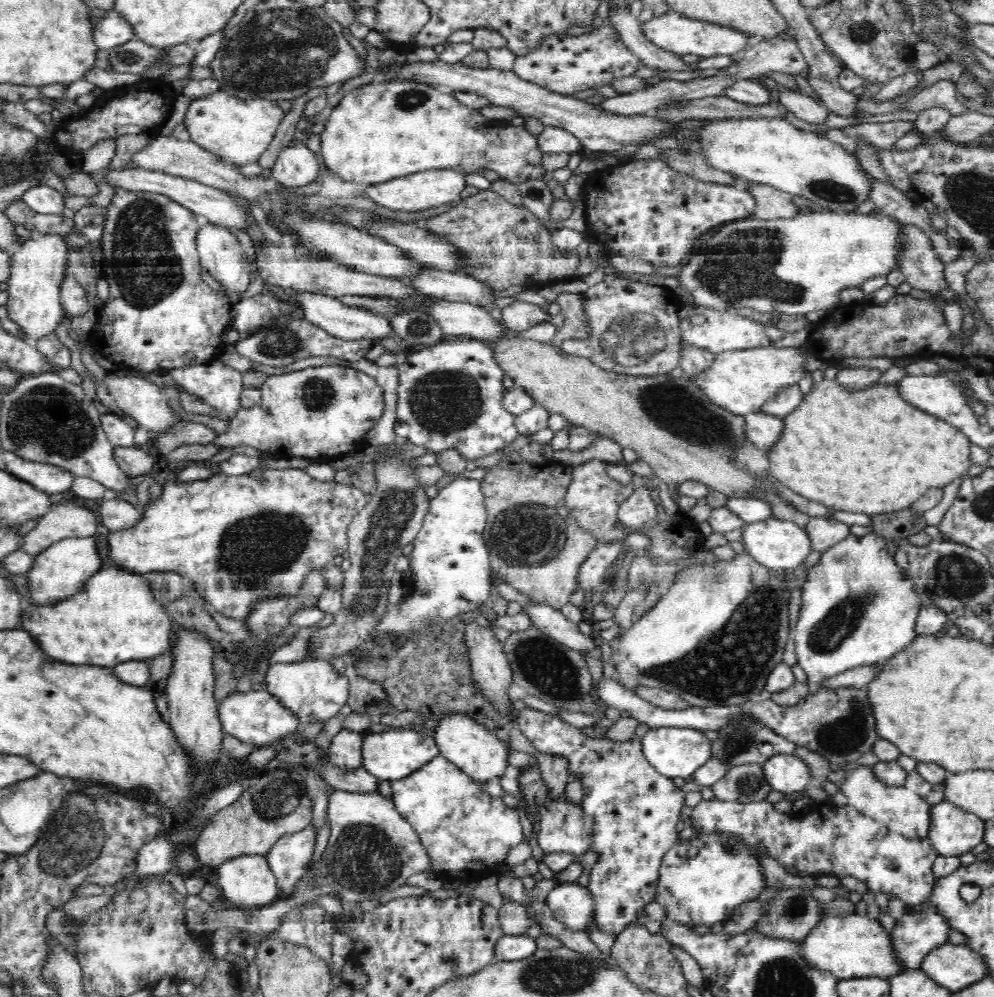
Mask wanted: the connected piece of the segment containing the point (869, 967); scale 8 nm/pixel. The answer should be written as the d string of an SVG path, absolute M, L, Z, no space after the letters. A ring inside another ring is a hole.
M856 912L841 918L827 916L820 919L815 927L801 940L801 957L814 970L828 970L838 980L860 977L889 978L905 968L896 961L887 932L878 919Z

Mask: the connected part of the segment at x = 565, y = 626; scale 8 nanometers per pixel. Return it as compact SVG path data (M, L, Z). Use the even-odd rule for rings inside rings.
M533 600L523 608L533 626L549 634L553 639L580 653L596 652L599 649L595 634L580 633L576 622L568 620L558 609Z

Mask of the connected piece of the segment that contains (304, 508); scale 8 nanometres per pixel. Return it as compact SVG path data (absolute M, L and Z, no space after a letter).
M262 467L261 469L254 469L249 473L235 477L215 471L209 479L195 482L174 482L172 479L167 479L160 497L151 500L149 504L144 506L142 518L134 526L108 533L108 556L114 566L119 566L117 568L137 572L138 574L145 574L149 571L176 571L180 576L188 578L193 584L193 590L205 602L212 604L220 614L242 622L242 618L246 618L250 614L251 607L259 599L270 598L271 595L276 594L286 594L287 591L289 591L289 594L295 594L299 590L299 587L302 586L302 580L306 578L306 574L310 574L310 570L322 570L322 568L330 565L335 556L342 556L348 550L348 526L354 520L354 516L366 506L368 498L369 495L364 494L357 487L347 486L344 483L338 483L336 480L322 482L310 476L304 469L298 468L278 470Z

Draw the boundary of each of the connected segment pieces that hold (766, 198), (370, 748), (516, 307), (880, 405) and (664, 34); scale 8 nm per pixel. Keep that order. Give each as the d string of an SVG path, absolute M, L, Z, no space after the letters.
M751 182L748 190L756 198L755 217L769 220L778 218L793 218L799 214L799 209L793 202L790 193L778 190L768 184Z
M400 728L383 732L369 732L362 748L362 767L383 782L398 780L430 763L440 755L437 743L416 728Z
M519 300L504 307L501 314L501 321L512 332L528 330L550 319L549 313L543 312L538 305Z
M824 379L820 384L814 386L814 390L809 392L808 396L804 395L804 397L806 397L806 400L802 400L802 404L796 410L784 416L782 435L778 438L778 442L770 448L770 452L768 452L770 461L769 470L773 474L773 478L786 485L788 489L794 491L796 494L801 494L804 498L821 502L831 509L862 512L869 516L902 510L902 508L914 504L930 488L944 489L949 484L952 484L954 480L966 478L966 472L968 472L968 468L972 465L972 461L970 461L971 440L964 433L961 433L958 428L944 422L942 419L934 418L934 415L928 414L926 411L920 410L918 407L906 402L900 395L900 386L896 384L882 385L881 383L874 383L862 390L848 391L837 380L828 381Z
M668 11L643 22L641 31L652 44L673 52L675 55L696 54L699 57L732 55L746 46L749 35L745 34L745 31L734 30L730 26L720 26L716 22L704 22L702 19L680 16L680 13L676 11Z

